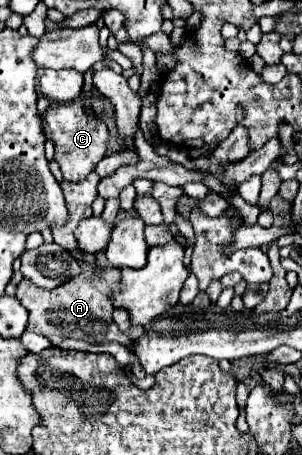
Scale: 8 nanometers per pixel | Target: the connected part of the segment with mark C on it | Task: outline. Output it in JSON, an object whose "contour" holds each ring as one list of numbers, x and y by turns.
{"contour":[[72,101,66,105,50,105,44,115,44,133,56,145,54,159,58,161,64,177,68,181,80,181,90,171,94,171,96,163,106,155,108,127,96,115,88,115,80,101]]}

